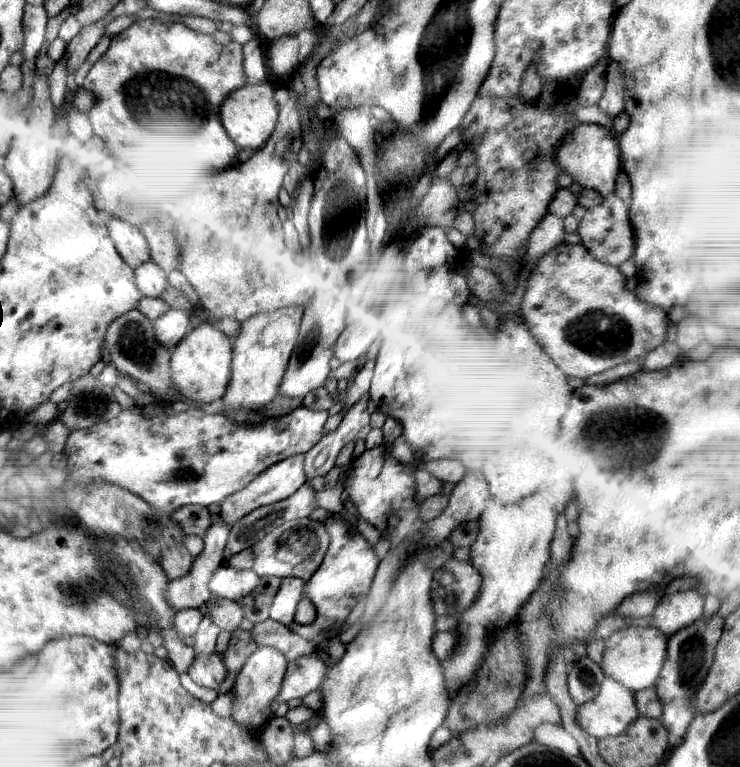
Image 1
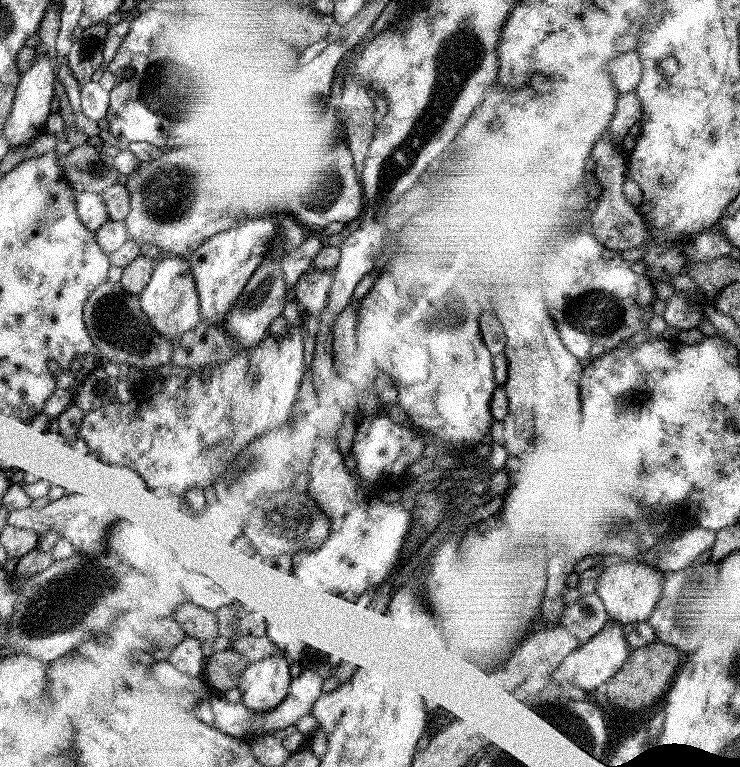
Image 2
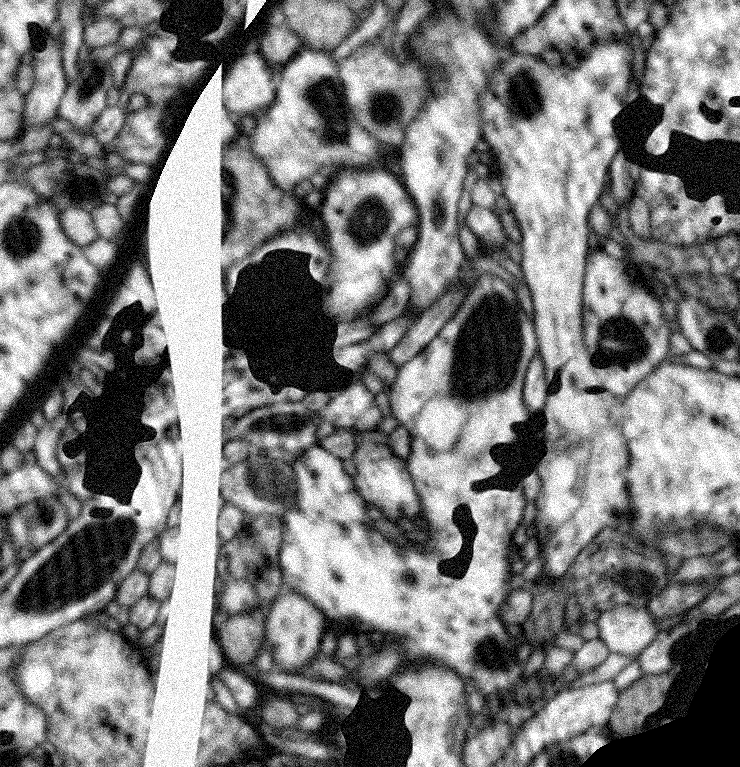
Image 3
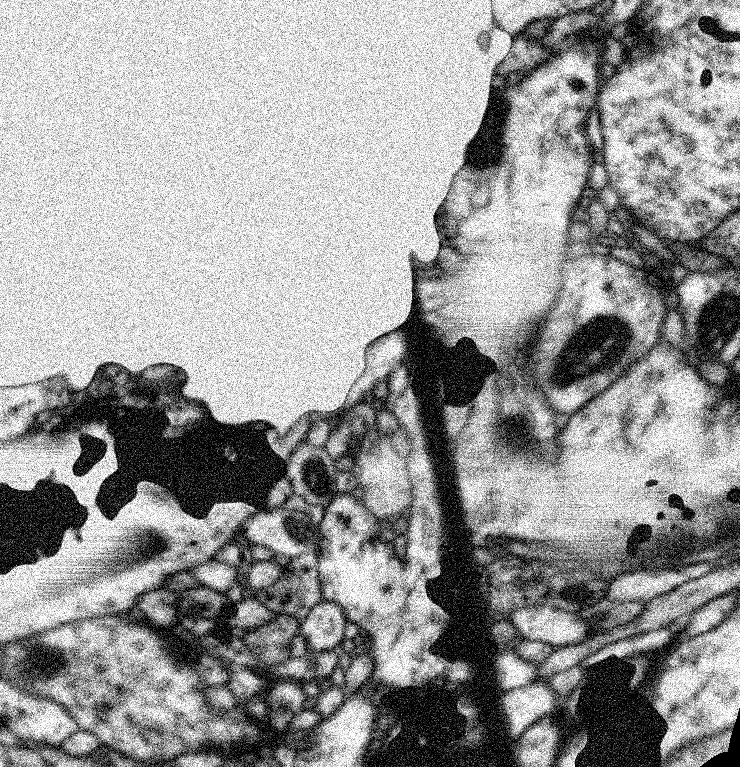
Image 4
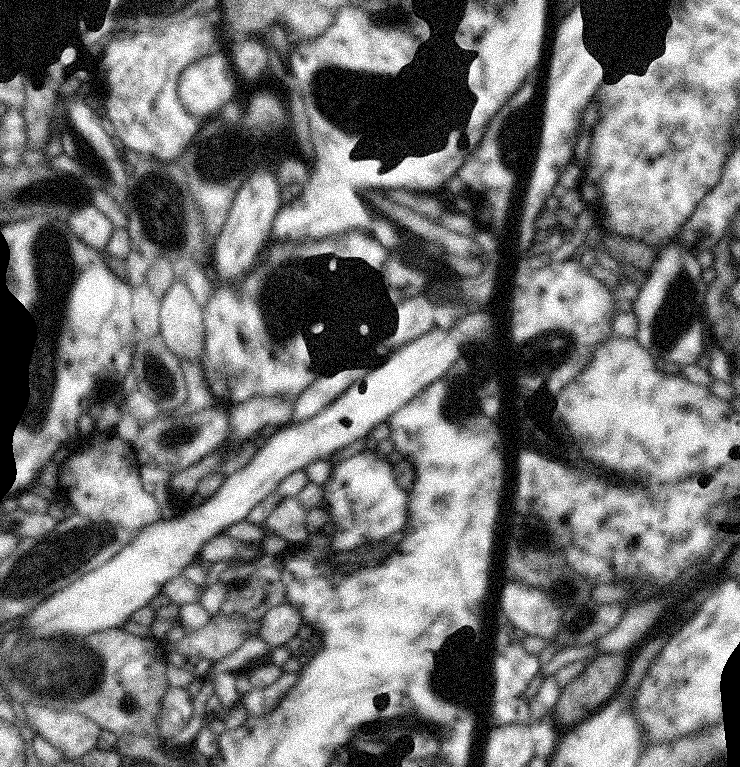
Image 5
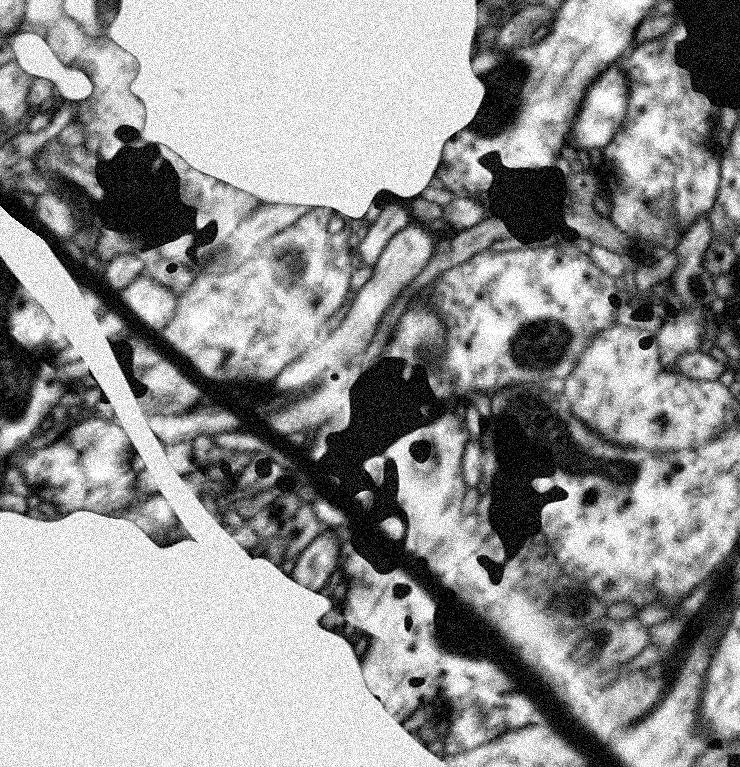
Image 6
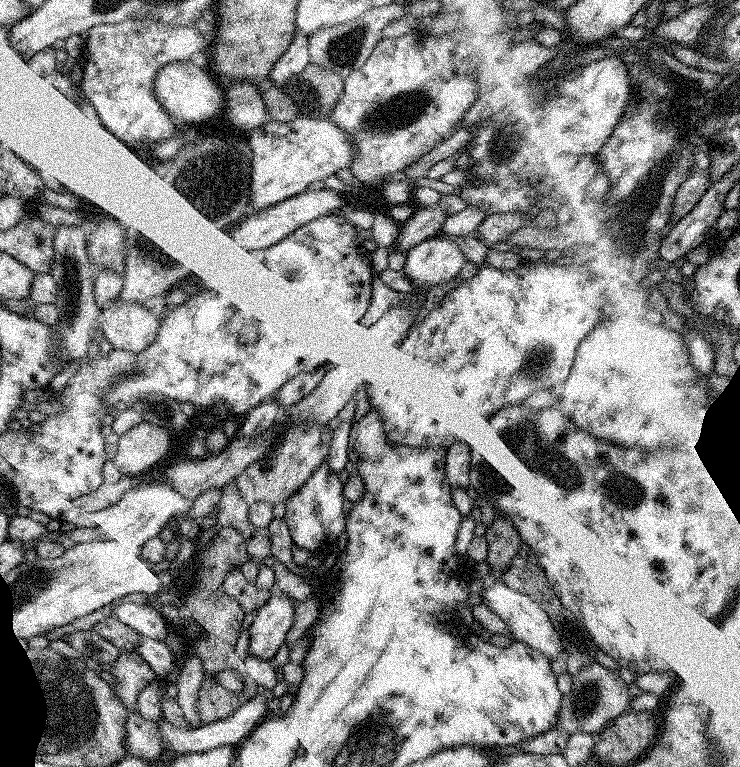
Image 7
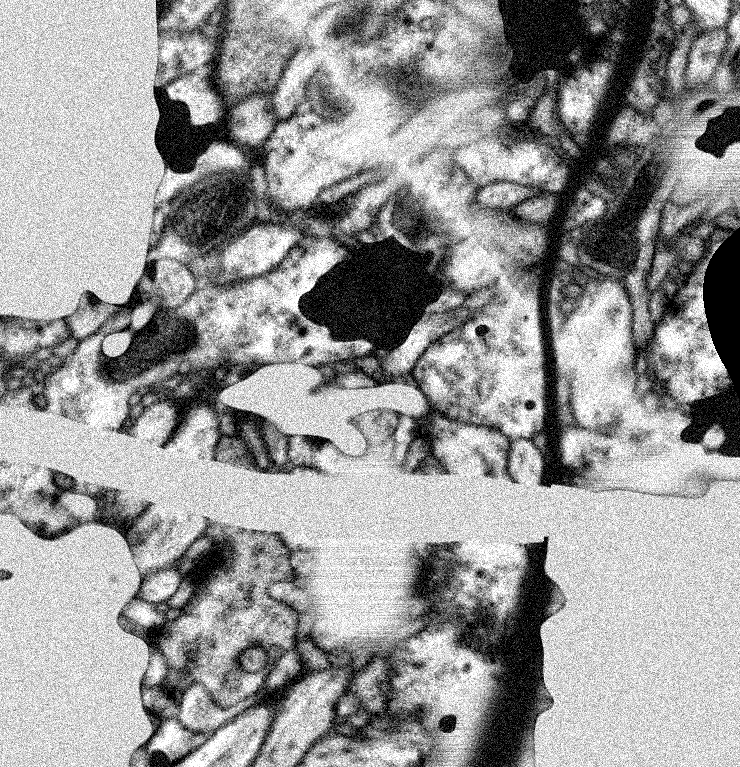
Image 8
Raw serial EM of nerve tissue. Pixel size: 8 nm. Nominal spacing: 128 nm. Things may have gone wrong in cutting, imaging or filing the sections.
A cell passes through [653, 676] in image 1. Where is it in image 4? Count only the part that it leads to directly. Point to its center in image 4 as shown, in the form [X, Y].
[561, 627]

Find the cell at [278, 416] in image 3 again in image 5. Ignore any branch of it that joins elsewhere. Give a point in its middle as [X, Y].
[287, 521]

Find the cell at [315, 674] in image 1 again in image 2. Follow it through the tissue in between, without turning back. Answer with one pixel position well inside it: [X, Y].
[235, 720]

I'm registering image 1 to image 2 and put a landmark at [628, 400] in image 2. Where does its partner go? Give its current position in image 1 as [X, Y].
[624, 425]

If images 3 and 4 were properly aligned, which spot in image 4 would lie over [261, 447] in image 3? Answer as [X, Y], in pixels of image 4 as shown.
[294, 496]

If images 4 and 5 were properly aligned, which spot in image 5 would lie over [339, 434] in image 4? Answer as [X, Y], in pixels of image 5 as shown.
[323, 470]

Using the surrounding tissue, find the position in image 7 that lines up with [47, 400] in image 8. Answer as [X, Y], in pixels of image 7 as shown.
[30, 439]

